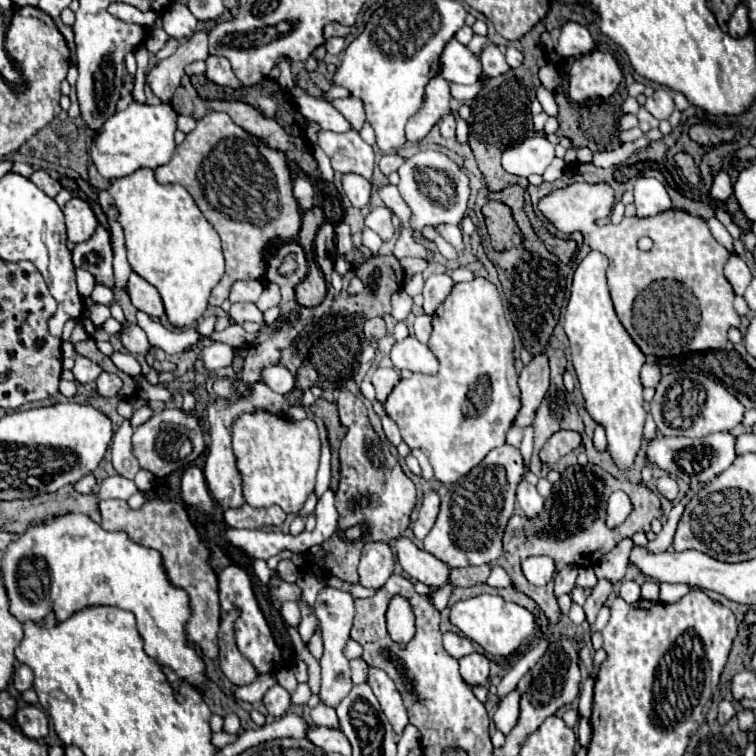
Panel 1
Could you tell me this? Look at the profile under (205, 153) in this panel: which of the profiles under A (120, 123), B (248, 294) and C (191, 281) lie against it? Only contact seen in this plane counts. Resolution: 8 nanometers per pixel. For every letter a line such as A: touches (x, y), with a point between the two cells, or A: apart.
A: touches (170, 159)
B: touches (242, 279)
C: touches (207, 220)

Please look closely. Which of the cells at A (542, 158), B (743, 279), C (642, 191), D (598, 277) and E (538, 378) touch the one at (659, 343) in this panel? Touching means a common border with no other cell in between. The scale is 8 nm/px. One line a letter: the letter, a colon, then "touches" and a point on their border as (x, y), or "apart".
A: apart
B: touches (726, 276)
C: touches (654, 214)
D: touches (613, 305)
E: apart

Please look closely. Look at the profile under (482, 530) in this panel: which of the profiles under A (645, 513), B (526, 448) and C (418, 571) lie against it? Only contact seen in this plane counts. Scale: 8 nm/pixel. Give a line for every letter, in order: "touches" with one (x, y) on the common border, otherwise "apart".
A: touches (497, 557)
B: touches (522, 458)
C: touches (436, 557)

